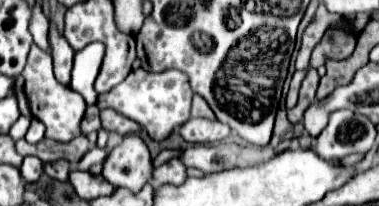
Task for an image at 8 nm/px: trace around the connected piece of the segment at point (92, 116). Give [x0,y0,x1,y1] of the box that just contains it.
[82,106,102,134]

